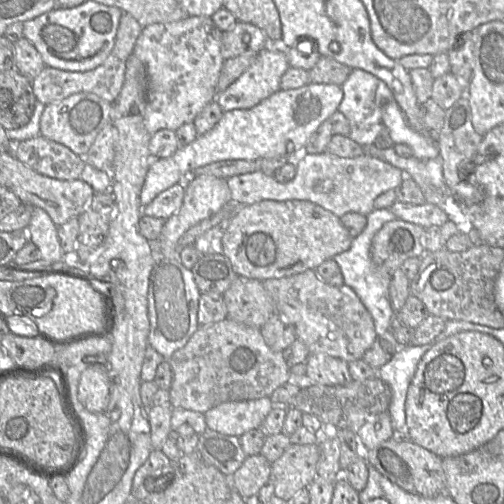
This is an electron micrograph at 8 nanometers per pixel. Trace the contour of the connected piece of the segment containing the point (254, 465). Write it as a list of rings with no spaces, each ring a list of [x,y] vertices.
[[[261,454],[247,456],[241,467],[230,477],[233,489],[243,498],[257,495],[271,477],[271,463]]]

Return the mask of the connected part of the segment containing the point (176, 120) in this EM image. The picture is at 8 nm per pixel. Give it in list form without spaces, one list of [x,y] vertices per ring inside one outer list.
[[[192,16],[175,22],[151,24],[142,29],[134,55],[145,65],[148,75],[144,125],[151,136],[162,129],[176,131],[185,123],[193,123],[208,103],[216,101],[217,83],[225,61],[221,54],[222,35],[223,31],[211,17]]]

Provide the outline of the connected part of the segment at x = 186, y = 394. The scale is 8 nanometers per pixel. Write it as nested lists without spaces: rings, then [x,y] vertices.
[[[224,319],[209,326],[200,326],[187,344],[166,359],[173,371],[170,403],[201,413],[231,401],[248,401],[270,397],[292,376],[282,352],[272,350],[260,328]]]

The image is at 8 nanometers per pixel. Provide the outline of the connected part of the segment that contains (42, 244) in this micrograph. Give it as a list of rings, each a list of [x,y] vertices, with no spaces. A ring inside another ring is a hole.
[[[40,207],[32,208],[31,219],[26,229],[28,240],[37,246],[40,259],[47,262],[58,262],[63,257],[57,227],[45,210]]]

